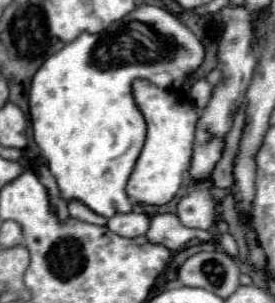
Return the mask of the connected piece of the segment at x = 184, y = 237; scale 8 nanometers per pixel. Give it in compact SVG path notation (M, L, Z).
M161 213L151 219L147 239L151 243L159 243L159 245L165 245L167 249L175 251L175 249L185 247L191 239L211 241L211 235L209 235L209 231L197 231L197 229L185 227L175 213Z

